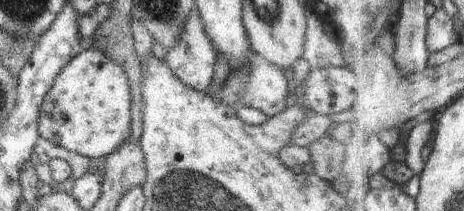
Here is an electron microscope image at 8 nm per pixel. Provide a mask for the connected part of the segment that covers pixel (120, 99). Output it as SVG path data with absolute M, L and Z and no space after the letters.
M84 47L57 74L53 87L45 94L38 117L43 139L67 151L103 159L115 151L131 131L131 86L119 65L93 47Z

